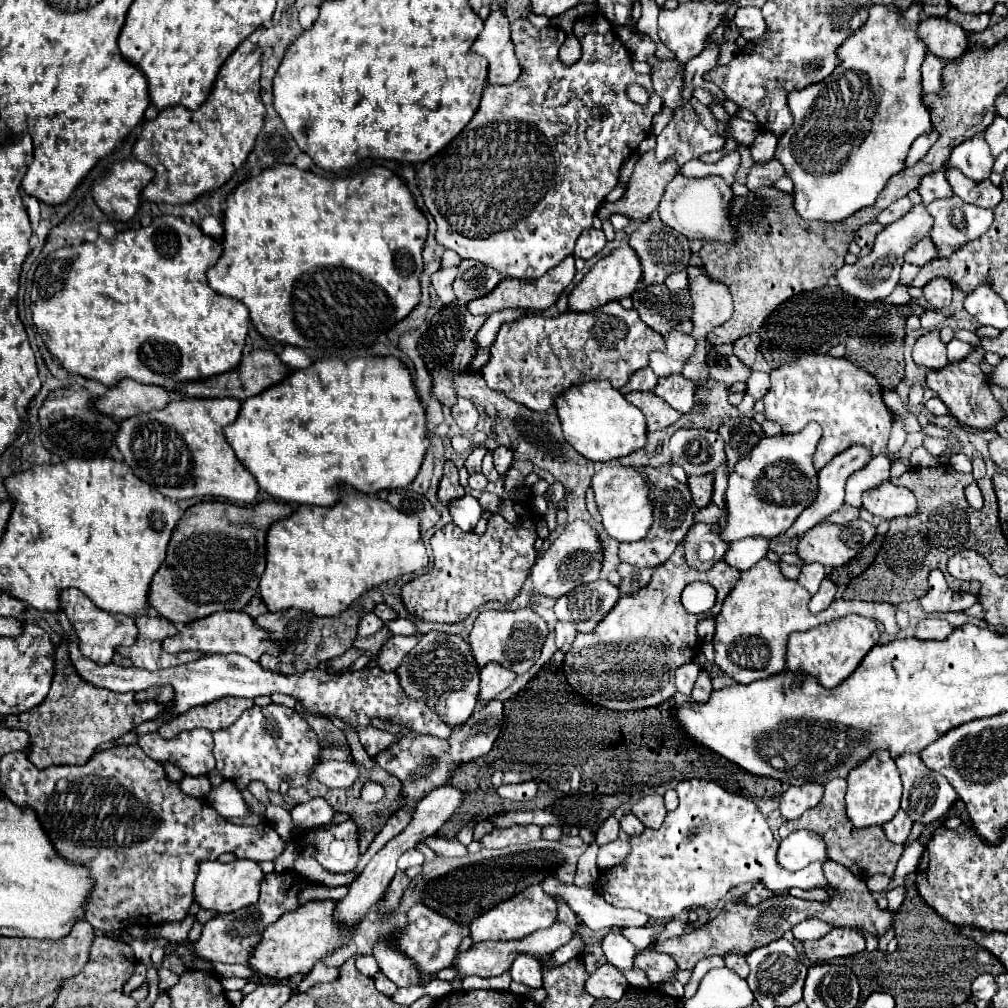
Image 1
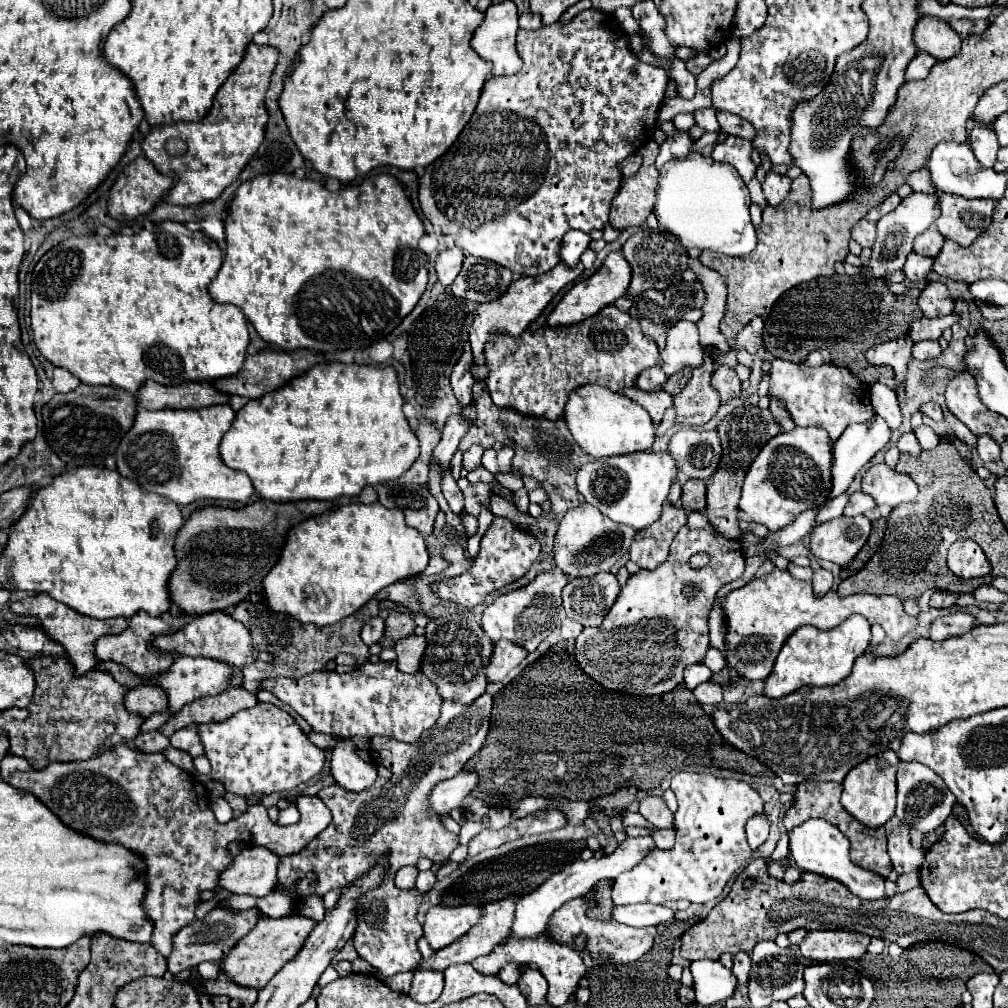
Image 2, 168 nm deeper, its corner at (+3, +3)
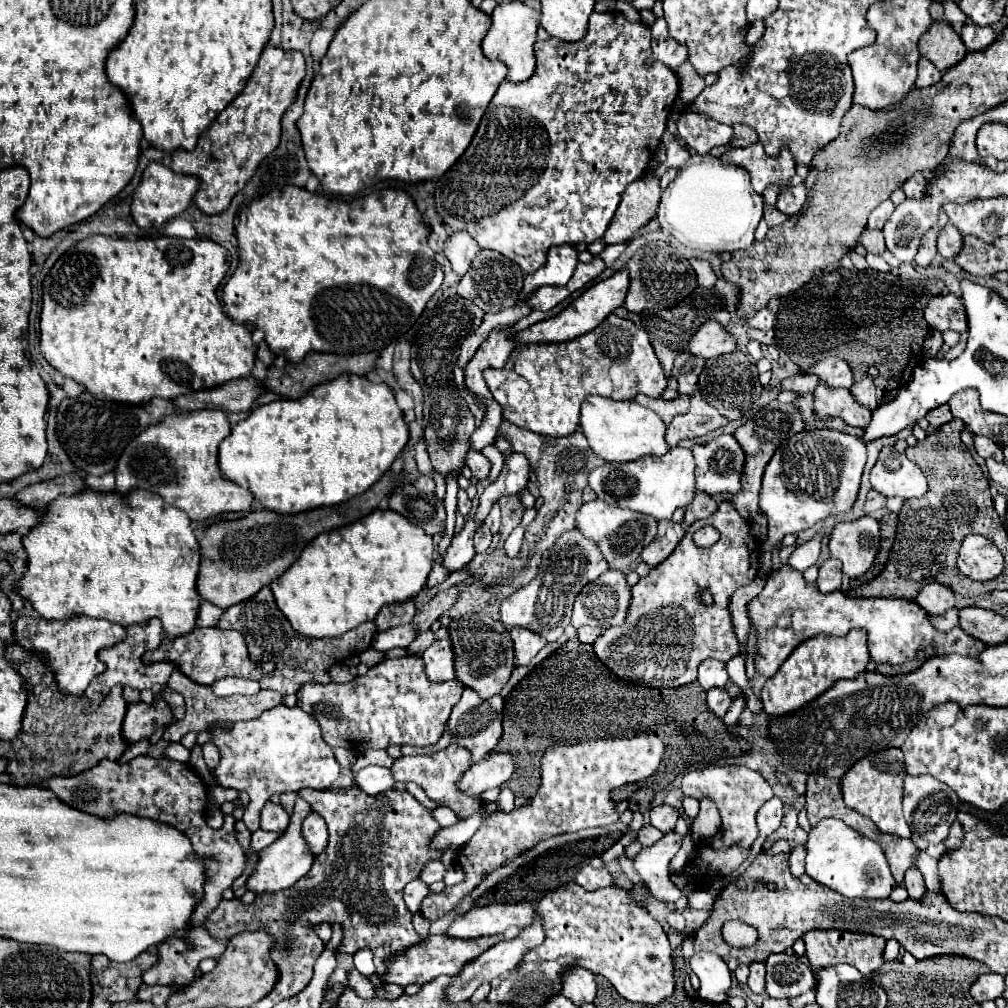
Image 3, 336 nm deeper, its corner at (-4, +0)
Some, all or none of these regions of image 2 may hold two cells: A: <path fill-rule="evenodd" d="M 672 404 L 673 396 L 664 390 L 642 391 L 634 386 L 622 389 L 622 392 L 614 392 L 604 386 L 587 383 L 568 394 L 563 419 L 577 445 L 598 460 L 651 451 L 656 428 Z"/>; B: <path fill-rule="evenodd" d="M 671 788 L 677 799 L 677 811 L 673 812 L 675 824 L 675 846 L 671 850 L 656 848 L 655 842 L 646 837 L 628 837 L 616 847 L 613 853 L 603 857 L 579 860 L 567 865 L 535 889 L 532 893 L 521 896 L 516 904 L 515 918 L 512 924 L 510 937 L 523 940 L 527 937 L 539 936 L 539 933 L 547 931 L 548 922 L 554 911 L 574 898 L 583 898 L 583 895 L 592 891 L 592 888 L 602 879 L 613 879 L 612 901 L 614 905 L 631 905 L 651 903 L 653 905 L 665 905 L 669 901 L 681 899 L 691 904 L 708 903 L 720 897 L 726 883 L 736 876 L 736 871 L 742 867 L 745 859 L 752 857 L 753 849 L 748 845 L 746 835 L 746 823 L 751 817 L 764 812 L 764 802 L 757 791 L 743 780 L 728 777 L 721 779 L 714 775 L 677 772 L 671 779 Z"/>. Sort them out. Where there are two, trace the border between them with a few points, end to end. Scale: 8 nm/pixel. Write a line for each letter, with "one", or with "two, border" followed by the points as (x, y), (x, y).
A: two, border (620, 393), (637, 402), (649, 414), (655, 428)
B: two, border (655, 848), (629, 870), (622, 872), (615, 880)

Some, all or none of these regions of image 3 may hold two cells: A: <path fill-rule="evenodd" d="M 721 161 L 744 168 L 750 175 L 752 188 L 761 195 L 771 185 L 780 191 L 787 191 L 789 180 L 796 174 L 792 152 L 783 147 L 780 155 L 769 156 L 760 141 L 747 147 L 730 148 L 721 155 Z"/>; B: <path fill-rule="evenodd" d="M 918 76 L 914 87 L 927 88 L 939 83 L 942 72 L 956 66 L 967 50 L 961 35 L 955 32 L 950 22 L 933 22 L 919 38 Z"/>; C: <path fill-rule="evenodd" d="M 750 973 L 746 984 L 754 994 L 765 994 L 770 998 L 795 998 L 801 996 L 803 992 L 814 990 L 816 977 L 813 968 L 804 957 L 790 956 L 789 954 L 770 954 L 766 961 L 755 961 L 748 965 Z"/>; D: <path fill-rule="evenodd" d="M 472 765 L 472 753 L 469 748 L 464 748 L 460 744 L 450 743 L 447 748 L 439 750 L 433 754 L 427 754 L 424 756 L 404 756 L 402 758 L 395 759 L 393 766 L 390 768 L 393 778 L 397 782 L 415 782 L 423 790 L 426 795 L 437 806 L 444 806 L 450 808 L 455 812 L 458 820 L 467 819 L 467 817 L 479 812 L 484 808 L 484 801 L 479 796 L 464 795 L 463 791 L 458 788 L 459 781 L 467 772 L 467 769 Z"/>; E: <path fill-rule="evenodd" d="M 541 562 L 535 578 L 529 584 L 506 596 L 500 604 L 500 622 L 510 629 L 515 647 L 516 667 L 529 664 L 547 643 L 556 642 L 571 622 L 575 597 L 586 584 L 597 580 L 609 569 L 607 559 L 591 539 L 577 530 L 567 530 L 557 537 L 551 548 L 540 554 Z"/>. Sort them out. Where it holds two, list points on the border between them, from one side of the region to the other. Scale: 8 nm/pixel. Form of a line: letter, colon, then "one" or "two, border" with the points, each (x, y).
A: one
B: two, border (920, 57), (926, 57), (941, 72)
C: two, border (764, 961), (765, 978), (766, 994)
D: one
E: two, border (509, 628), (524, 626), (540, 634), (548, 642)

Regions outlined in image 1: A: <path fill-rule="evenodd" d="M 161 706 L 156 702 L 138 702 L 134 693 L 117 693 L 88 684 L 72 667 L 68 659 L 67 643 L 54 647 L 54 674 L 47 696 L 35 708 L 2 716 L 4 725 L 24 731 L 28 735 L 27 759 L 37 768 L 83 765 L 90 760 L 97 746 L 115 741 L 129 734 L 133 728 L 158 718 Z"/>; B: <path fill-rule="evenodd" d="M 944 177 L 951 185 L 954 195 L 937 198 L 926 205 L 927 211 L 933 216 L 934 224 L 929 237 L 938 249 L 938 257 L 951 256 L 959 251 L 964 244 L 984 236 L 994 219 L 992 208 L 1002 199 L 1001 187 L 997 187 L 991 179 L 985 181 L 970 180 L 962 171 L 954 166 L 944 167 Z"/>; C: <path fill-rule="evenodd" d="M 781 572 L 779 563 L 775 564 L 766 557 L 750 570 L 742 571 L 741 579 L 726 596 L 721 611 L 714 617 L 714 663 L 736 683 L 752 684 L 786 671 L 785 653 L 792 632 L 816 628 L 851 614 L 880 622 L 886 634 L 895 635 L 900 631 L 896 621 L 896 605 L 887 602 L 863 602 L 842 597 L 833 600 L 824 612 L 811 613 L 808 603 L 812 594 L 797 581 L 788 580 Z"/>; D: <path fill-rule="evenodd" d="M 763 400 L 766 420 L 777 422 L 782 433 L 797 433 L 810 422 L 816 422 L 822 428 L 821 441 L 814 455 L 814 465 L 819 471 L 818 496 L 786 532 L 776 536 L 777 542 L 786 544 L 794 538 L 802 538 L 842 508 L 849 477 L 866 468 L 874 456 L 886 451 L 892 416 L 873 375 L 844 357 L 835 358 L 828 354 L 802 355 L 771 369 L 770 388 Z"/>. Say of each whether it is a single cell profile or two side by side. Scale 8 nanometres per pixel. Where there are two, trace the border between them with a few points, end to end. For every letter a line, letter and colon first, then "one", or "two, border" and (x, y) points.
A: one
B: two, border (954, 195), (956, 194), (980, 207), (991, 209)
C: one
D: two, border (873, 456), (864, 444), (852, 443), (818, 470)

